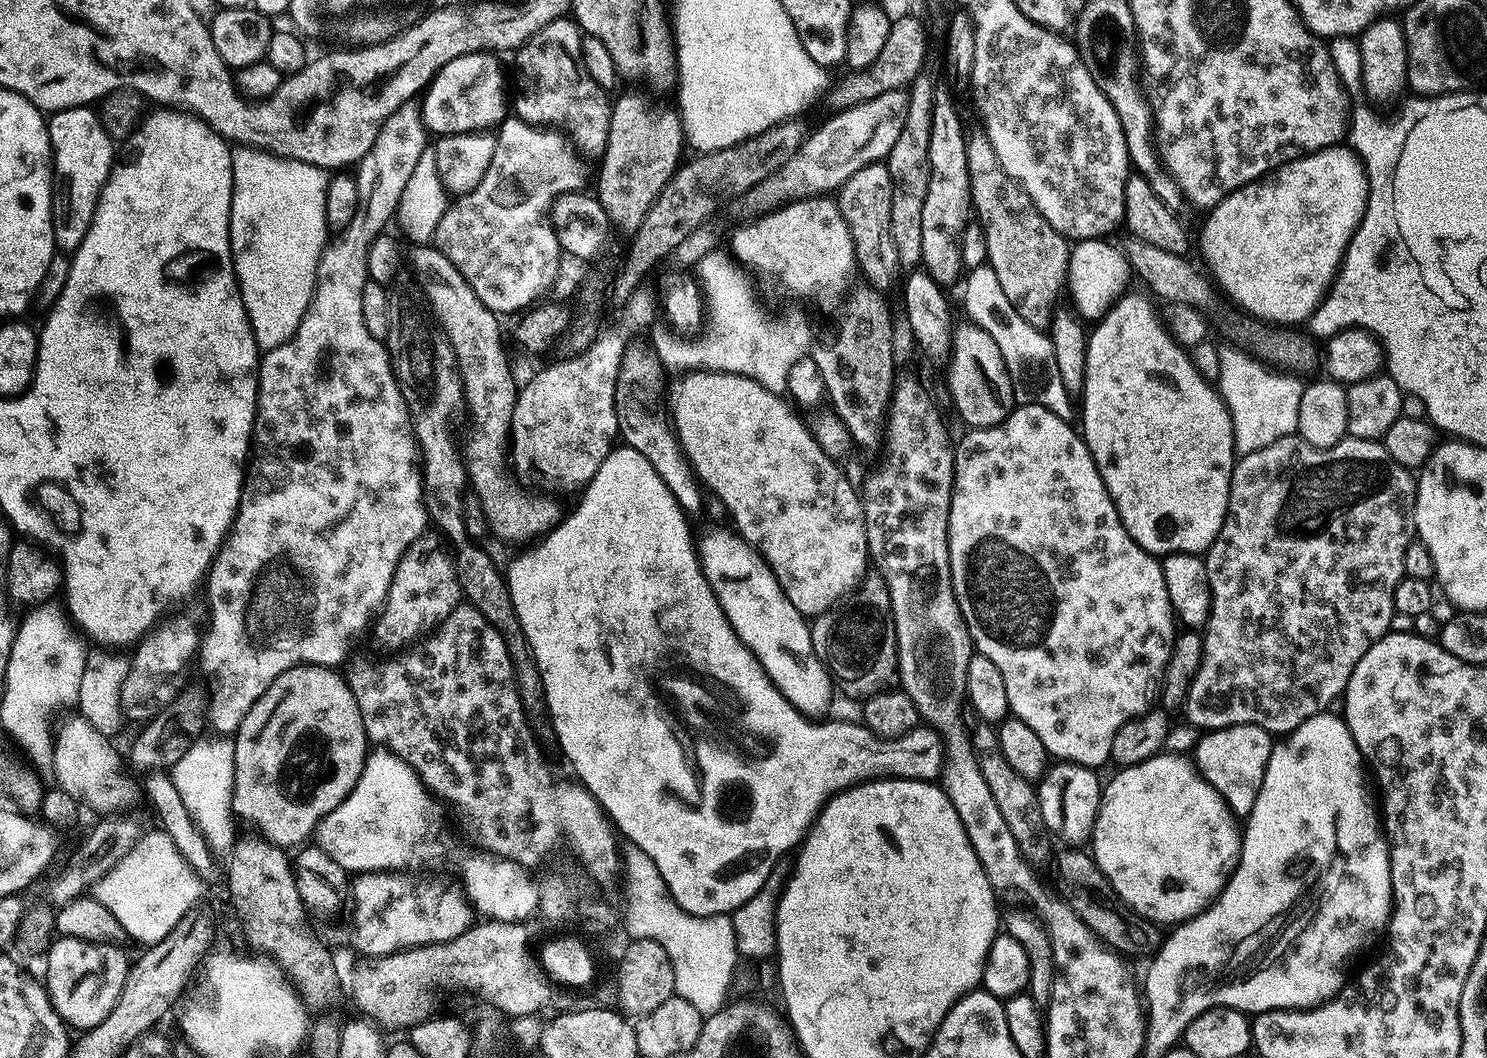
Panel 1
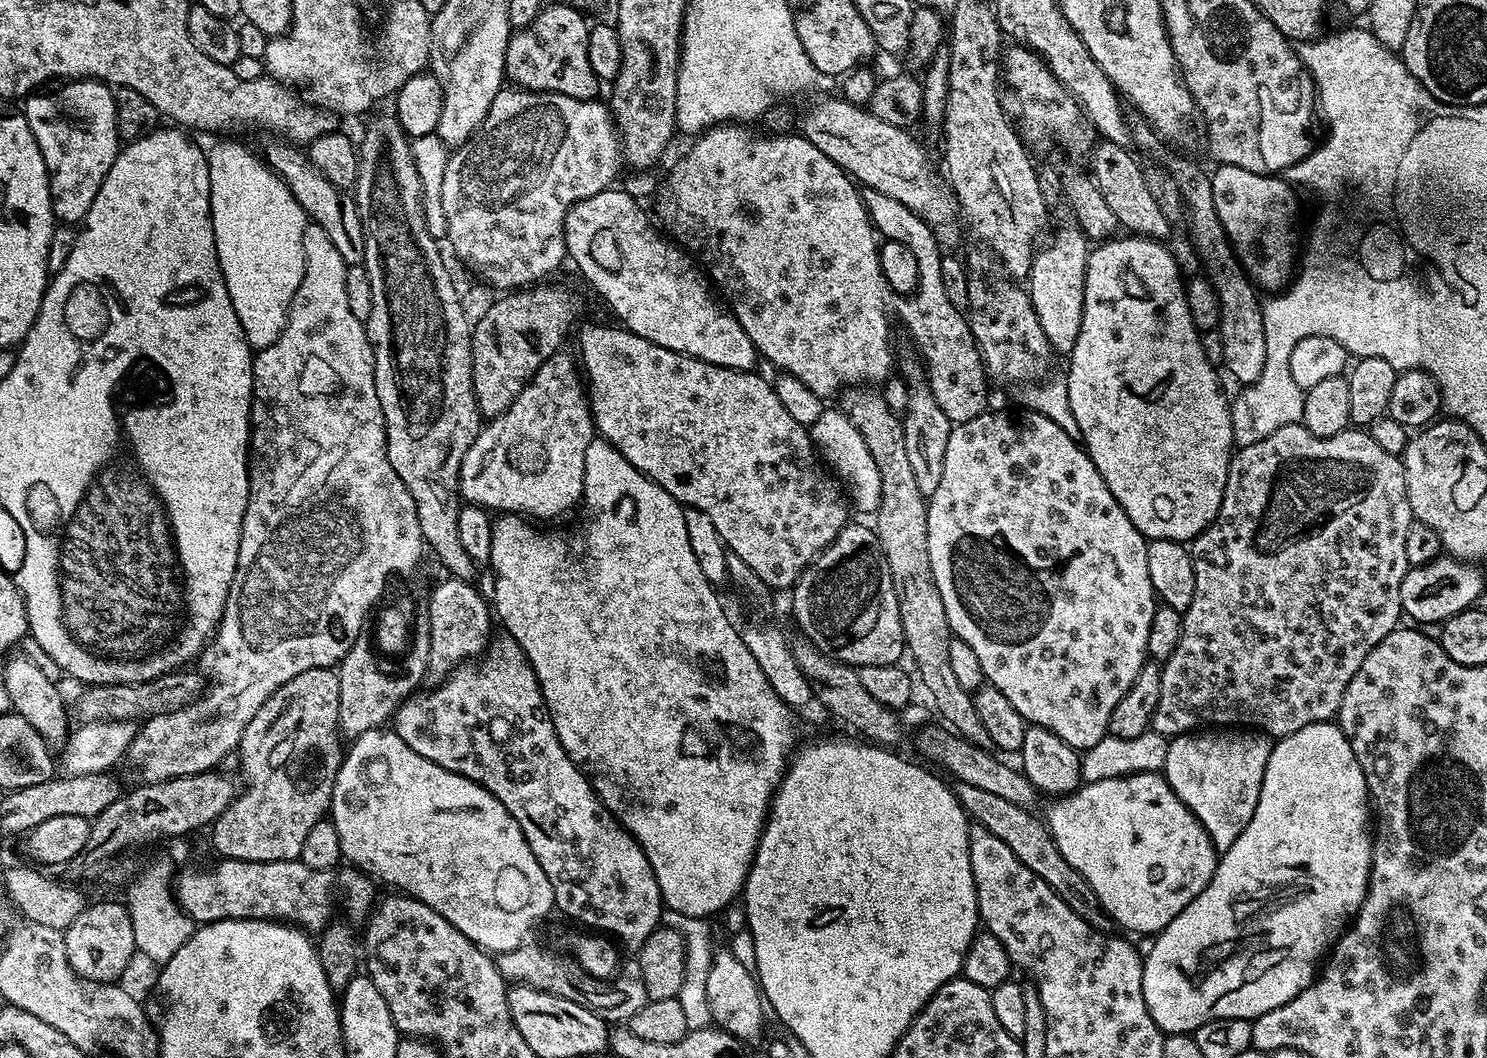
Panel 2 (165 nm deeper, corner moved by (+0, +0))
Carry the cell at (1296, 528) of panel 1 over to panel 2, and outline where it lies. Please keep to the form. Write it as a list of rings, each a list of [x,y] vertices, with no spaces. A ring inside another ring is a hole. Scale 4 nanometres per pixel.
[[[1302,423],[1291,424],[1290,426],[1282,426],[1282,430],[1274,430],[1274,434],[1270,434],[1270,438],[1262,438],[1262,442],[1254,442],[1254,446],[1246,446],[1245,448],[1239,449],[1233,455],[1230,466],[1228,467],[1226,490],[1222,494],[1222,506],[1218,510],[1214,522],[1201,536],[1197,536],[1190,544],[1192,566],[1194,568],[1194,602],[1190,602],[1190,606],[1183,612],[1180,636],[1176,640],[1174,650],[1169,654],[1168,659],[1163,661],[1160,670],[1158,706],[1152,715],[1151,731],[1171,738],[1191,733],[1193,730],[1203,729],[1205,726],[1247,726],[1249,729],[1259,730],[1273,738],[1279,738],[1302,730],[1302,726],[1329,723],[1339,713],[1340,707],[1342,706],[1342,698],[1346,694],[1346,690],[1350,686],[1354,674],[1358,674],[1362,662],[1366,662],[1366,654],[1370,654],[1370,650],[1374,650],[1374,646],[1378,646],[1378,642],[1382,642],[1382,638],[1386,638],[1390,633],[1395,632],[1401,623],[1400,587],[1402,586],[1402,578],[1408,573],[1409,569],[1408,563],[1406,562],[1406,533],[1410,531],[1413,519],[1410,498],[1406,494],[1404,461],[1401,457],[1395,456],[1394,454],[1386,454],[1386,450],[1382,450],[1382,446],[1378,446],[1378,442],[1374,442],[1371,431],[1345,430],[1334,434],[1332,437],[1316,437],[1310,430],[1304,428]]]

